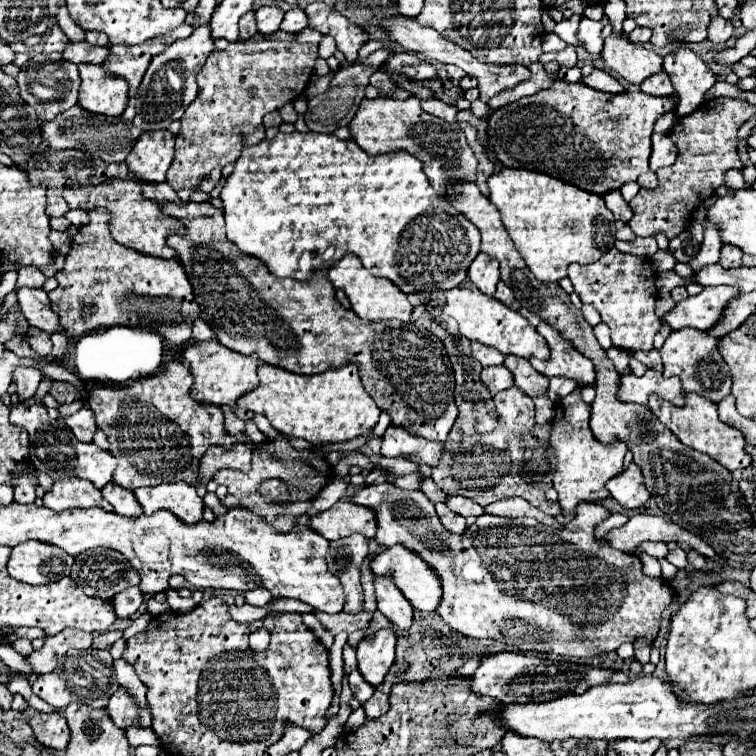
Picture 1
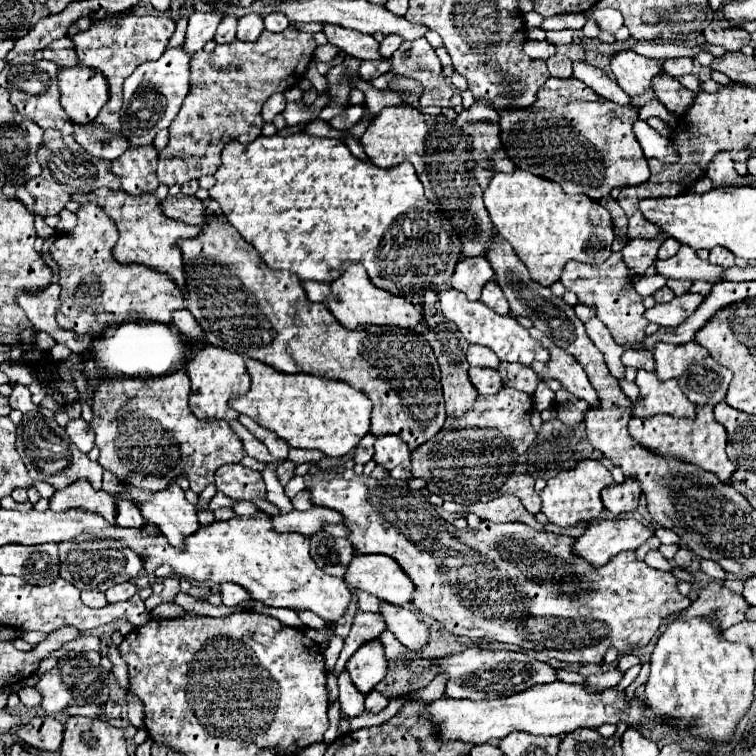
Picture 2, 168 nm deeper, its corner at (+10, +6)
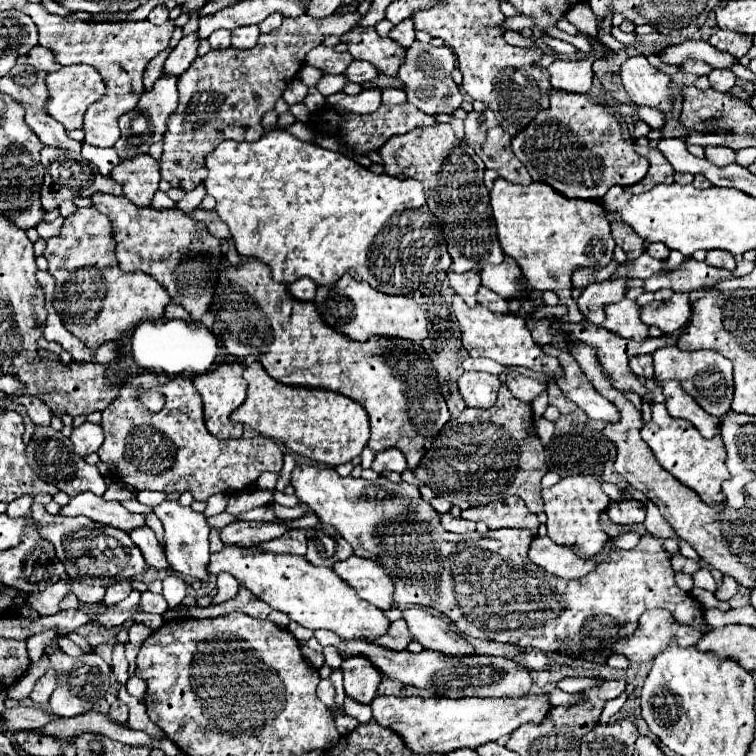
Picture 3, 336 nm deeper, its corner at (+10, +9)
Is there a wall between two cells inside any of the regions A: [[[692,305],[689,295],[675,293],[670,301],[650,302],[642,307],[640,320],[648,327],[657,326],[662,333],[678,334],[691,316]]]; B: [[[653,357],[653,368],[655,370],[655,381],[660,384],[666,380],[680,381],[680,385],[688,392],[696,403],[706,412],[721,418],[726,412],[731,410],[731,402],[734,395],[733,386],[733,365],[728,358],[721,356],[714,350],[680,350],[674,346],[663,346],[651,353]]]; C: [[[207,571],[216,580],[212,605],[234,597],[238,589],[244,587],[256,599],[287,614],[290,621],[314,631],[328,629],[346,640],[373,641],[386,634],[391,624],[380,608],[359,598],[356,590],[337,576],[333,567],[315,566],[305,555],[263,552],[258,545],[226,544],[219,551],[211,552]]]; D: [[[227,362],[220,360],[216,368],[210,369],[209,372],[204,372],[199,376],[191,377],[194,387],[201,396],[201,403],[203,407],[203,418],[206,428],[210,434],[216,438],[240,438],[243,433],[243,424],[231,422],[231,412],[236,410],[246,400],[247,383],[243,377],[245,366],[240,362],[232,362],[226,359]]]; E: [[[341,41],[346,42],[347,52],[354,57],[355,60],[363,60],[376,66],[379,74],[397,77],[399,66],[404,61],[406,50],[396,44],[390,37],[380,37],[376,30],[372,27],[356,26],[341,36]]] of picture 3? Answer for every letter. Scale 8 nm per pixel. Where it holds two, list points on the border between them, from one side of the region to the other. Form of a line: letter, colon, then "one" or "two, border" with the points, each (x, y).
A: one
B: one
C: two, border (213, 576), (220, 571), (227, 571), (241, 586)
D: one
E: one

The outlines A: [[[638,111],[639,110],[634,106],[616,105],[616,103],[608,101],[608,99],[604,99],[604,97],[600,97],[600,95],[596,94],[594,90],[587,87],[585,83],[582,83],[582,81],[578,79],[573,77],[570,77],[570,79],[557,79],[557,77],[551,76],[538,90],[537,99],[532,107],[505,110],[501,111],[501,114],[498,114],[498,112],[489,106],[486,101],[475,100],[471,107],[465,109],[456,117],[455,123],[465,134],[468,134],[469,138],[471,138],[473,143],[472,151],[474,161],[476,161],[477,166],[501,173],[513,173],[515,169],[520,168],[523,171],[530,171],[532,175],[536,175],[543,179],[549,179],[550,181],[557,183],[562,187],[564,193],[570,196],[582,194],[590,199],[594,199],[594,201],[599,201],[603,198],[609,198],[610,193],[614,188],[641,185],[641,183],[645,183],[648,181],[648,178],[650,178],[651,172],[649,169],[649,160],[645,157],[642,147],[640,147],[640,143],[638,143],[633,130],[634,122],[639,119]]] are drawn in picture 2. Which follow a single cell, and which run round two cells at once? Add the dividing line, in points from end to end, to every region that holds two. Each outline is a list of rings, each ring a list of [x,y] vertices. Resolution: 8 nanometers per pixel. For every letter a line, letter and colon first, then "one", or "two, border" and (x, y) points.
A: two, border (500, 114), (500, 141), (508, 158), (517, 167)

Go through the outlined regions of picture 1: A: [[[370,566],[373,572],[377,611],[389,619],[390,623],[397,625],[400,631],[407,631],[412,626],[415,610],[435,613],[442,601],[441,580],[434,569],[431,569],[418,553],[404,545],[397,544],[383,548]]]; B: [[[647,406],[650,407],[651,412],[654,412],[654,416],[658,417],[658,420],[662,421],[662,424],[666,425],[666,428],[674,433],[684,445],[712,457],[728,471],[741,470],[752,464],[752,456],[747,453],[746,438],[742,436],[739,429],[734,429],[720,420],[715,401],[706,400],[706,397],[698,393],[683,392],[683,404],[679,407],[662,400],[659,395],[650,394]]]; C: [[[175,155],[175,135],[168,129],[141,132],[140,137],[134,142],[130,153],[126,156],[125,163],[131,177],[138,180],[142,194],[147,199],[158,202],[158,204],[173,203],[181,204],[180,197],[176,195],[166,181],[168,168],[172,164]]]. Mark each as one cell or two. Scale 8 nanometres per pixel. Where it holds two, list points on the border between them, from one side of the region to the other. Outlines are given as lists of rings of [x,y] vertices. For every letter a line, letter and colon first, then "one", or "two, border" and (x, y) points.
A: two, border (373, 575), (388, 575), (414, 610)
B: one
C: two, border (138, 180), (148, 183), (165, 181)

